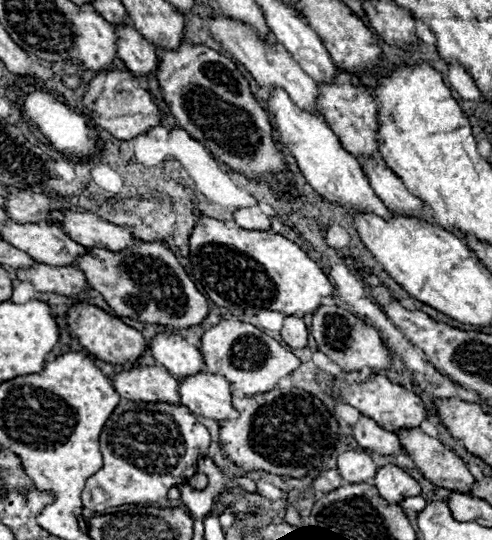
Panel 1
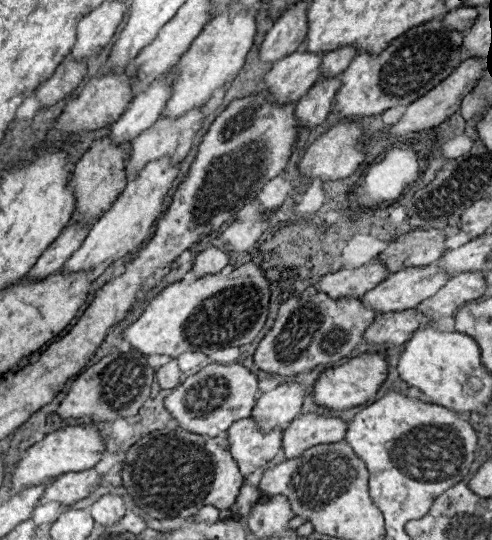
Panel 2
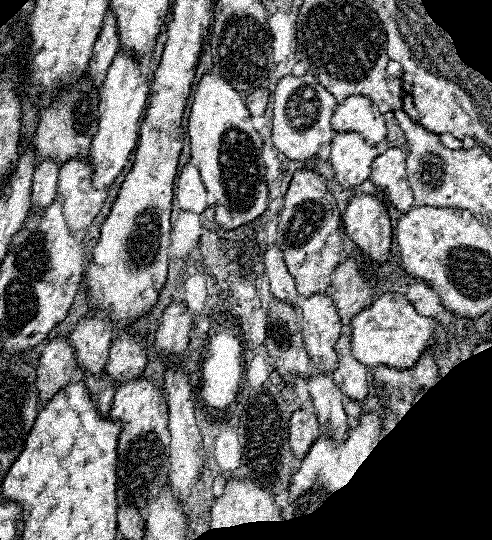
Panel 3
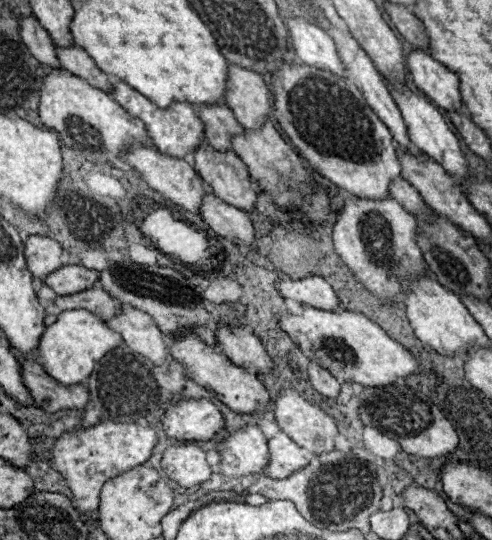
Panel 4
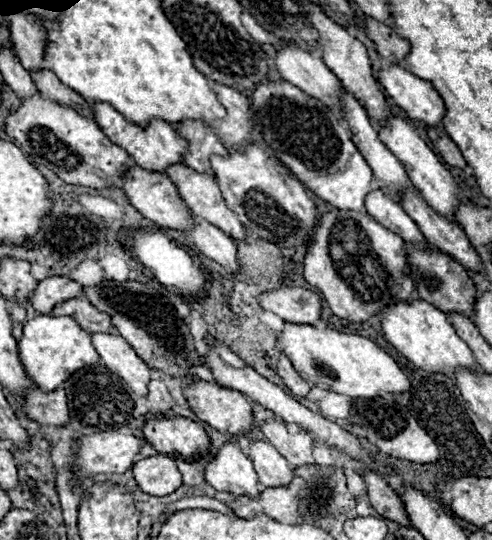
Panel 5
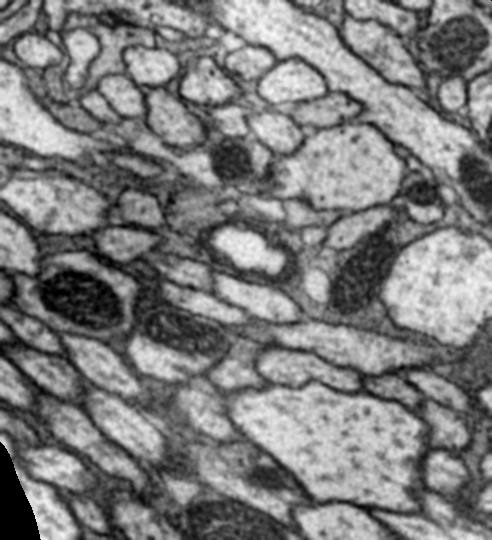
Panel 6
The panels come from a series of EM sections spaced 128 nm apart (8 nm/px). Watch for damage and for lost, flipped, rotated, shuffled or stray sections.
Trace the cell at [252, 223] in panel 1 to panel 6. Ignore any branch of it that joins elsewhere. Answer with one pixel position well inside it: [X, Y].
[123, 245]

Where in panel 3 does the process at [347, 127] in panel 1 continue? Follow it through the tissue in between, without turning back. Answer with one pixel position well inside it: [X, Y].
[65, 126]

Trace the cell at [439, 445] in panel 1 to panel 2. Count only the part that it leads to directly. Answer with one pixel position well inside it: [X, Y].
[19, 508]

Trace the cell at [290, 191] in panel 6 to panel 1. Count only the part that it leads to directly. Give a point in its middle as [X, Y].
[16, 338]

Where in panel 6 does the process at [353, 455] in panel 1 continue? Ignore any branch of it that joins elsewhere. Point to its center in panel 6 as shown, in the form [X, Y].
[34, 49]

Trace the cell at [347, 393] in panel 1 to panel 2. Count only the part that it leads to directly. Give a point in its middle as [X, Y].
[70, 449]

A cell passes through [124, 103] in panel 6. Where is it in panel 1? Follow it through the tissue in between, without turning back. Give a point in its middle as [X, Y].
[209, 397]

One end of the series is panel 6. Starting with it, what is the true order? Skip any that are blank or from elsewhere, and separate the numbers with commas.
6, 5, 4, 3, 2, 1

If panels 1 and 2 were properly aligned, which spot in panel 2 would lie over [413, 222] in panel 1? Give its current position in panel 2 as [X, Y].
[54, 260]

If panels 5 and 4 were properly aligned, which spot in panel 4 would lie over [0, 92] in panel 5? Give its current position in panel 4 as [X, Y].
[39, 81]

